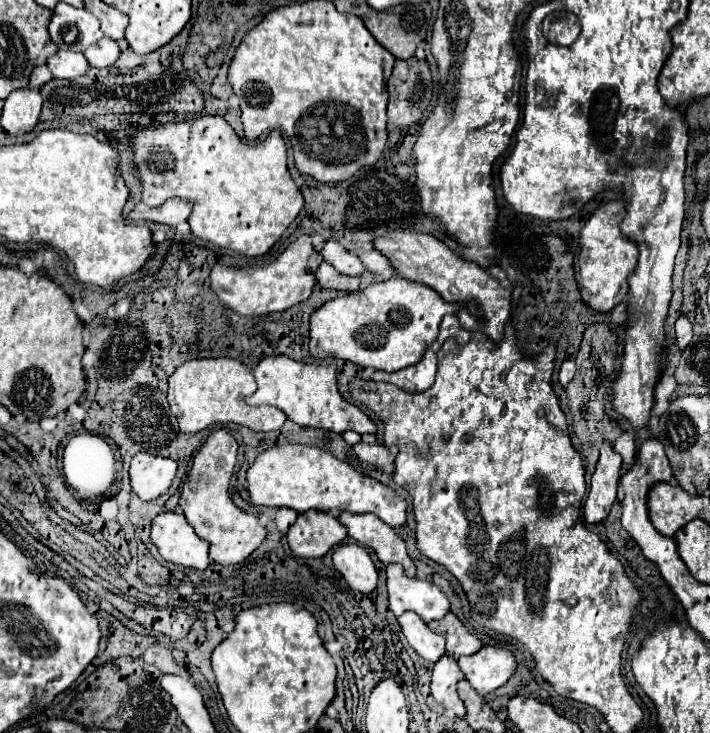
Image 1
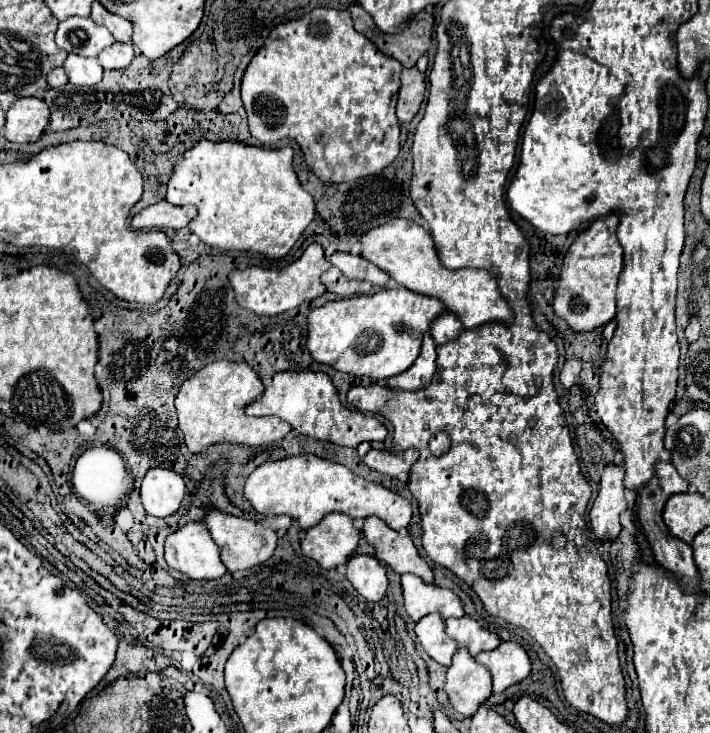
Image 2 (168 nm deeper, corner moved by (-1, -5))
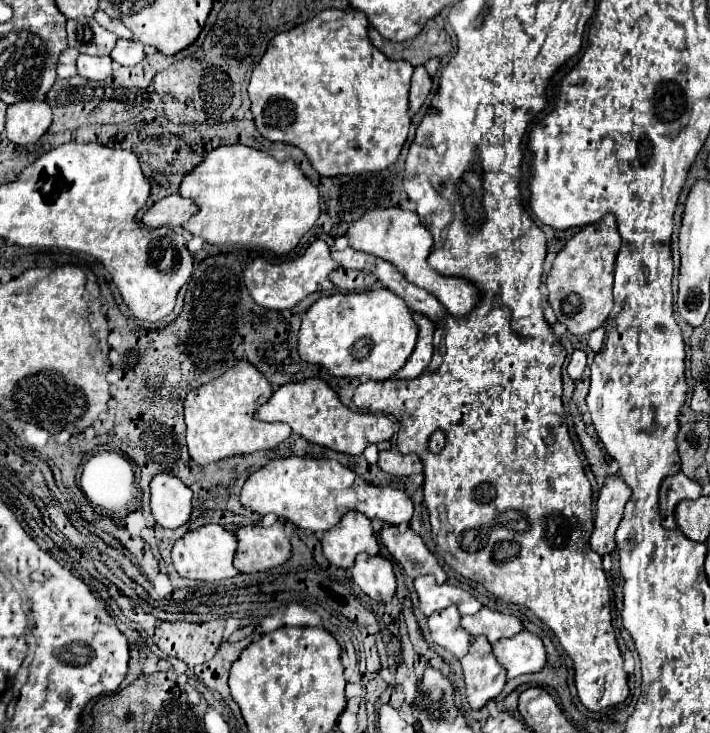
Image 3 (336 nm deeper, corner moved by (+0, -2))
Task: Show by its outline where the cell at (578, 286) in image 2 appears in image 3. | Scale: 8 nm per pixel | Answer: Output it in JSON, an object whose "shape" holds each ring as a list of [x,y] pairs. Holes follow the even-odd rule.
{"shape":[[[604,215],[600,221],[582,227],[558,253],[546,279],[548,301],[556,319],[572,333],[586,335],[604,325],[612,311],[614,263],[620,249],[620,235],[614,215]]]}

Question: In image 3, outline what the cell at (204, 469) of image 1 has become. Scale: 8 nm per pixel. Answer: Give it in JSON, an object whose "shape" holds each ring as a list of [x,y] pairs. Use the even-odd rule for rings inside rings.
{"shape":[[[274,523],[272,527],[244,525],[236,527],[238,539],[234,567],[240,573],[266,571],[282,565],[290,557],[290,541],[284,535],[284,525]]]}

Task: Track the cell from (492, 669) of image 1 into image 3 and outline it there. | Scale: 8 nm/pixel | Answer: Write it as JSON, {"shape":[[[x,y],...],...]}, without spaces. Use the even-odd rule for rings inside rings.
{"shape":[[[520,631],[510,639],[500,639],[492,645],[492,651],[506,669],[506,679],[514,679],[518,675],[536,673],[546,665],[546,651],[542,639],[530,631]]]}

